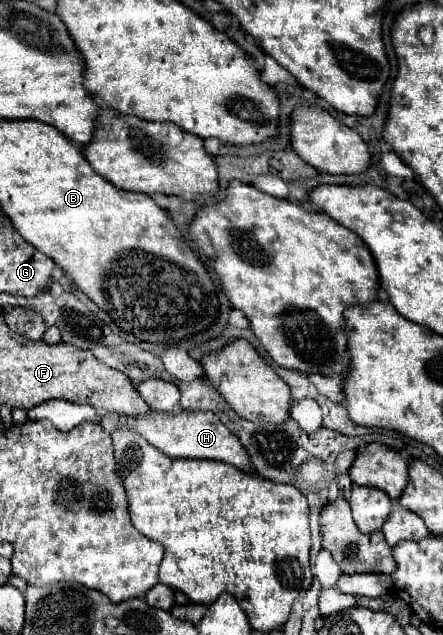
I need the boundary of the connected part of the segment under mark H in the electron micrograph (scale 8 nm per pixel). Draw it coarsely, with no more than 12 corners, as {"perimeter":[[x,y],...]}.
{"perimeter":[[212,411],[104,413],[172,459],[252,469],[246,447]]}

